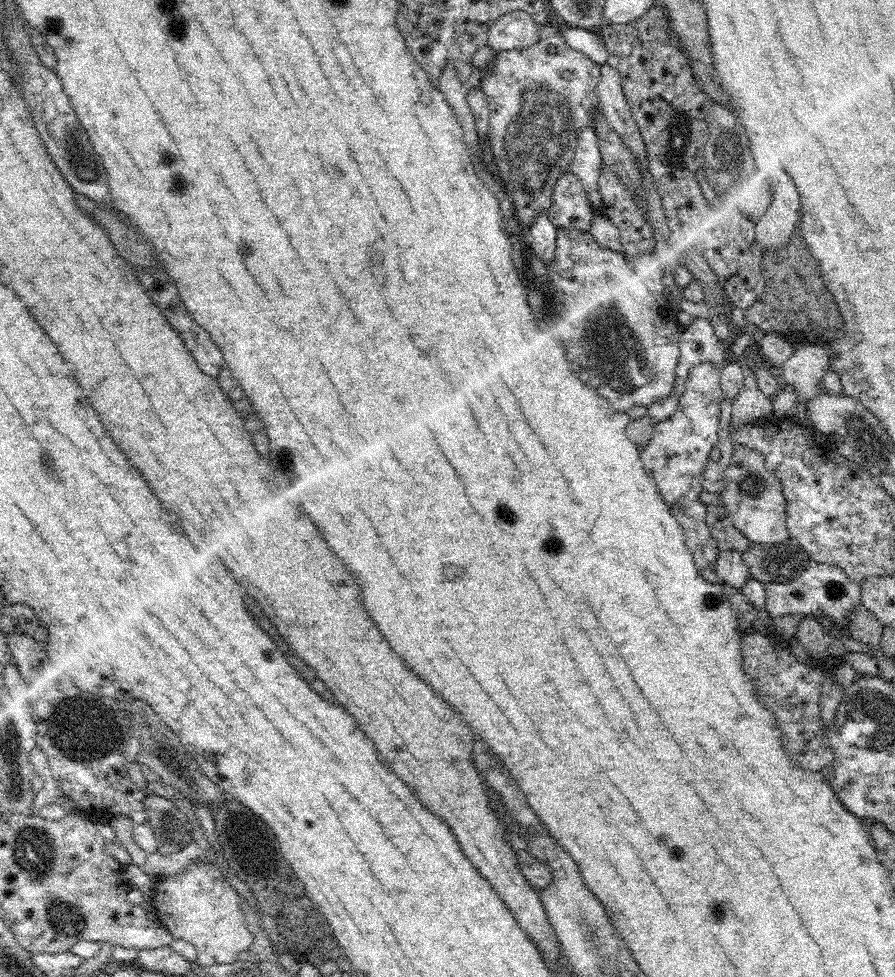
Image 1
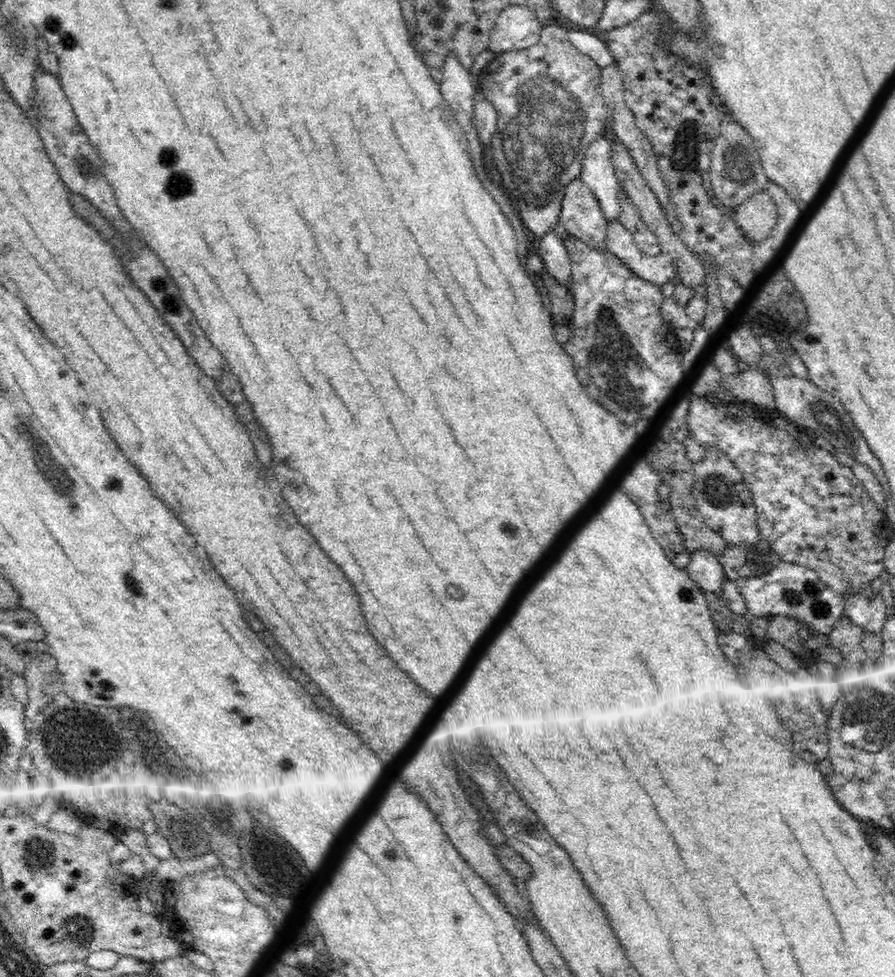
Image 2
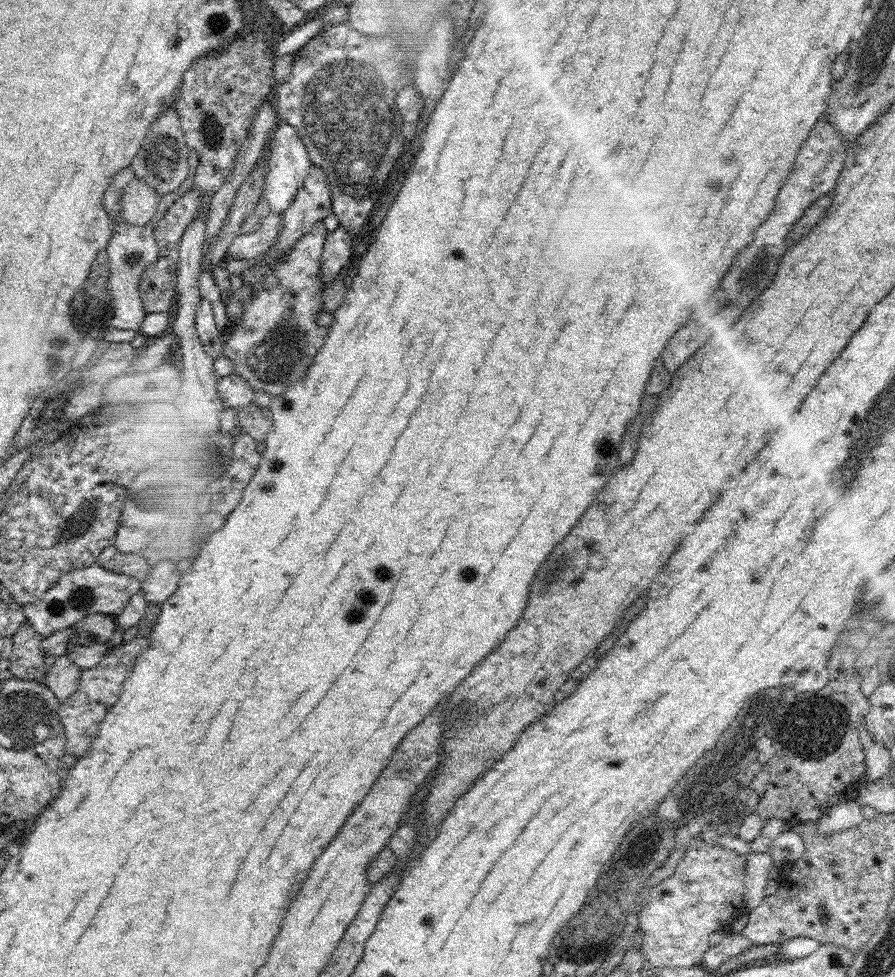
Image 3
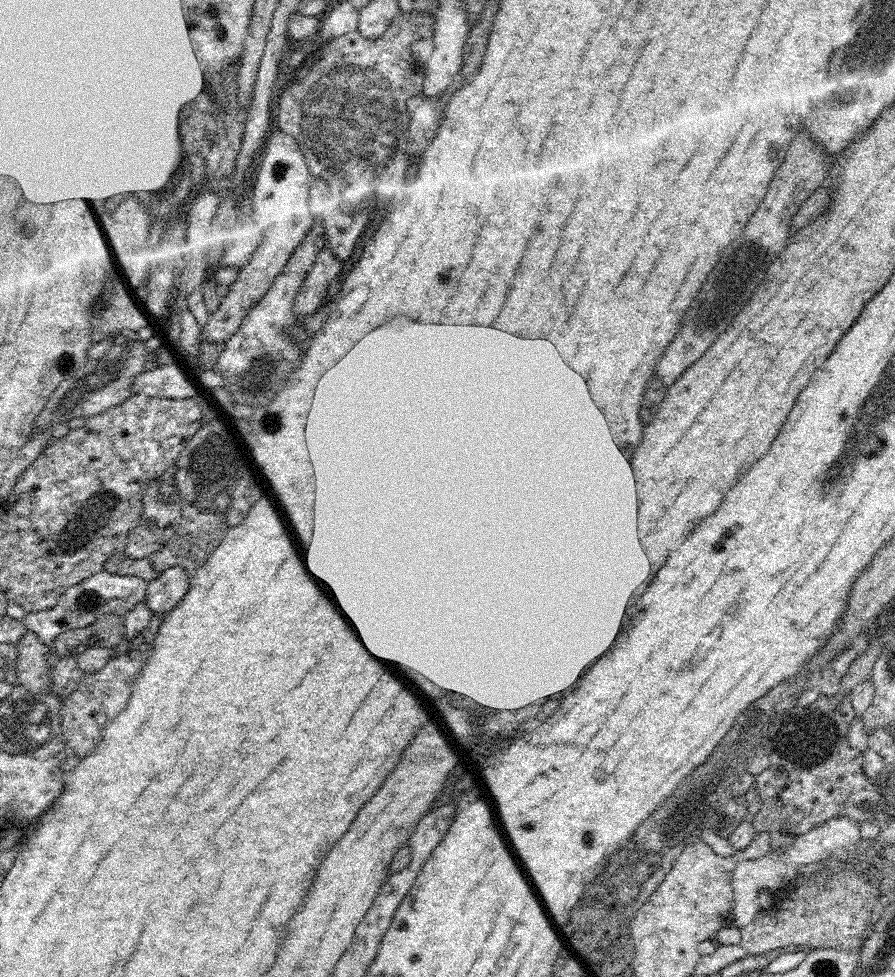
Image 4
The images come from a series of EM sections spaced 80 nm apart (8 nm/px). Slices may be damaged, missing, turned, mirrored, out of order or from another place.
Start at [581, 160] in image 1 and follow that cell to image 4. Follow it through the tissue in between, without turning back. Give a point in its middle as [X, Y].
[281, 182]

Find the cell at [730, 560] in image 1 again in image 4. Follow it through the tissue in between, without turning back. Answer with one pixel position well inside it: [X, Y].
[163, 593]

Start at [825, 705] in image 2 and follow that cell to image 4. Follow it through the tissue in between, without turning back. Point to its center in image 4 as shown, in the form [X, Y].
[65, 675]

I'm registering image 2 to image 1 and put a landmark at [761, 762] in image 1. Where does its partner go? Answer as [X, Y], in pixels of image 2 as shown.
[756, 760]

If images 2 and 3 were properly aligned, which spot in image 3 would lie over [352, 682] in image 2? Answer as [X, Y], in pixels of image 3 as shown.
[544, 665]

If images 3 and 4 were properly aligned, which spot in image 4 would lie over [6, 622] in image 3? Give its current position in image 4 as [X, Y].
[10, 626]

